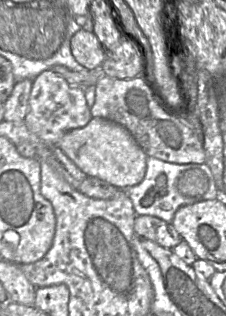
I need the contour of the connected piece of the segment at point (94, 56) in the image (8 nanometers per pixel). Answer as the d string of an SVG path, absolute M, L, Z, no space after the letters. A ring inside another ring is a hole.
M77 31L71 38L70 48L76 61L88 70L100 67L104 61L106 49L93 32Z

